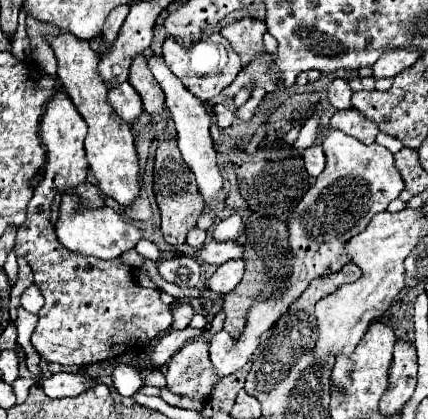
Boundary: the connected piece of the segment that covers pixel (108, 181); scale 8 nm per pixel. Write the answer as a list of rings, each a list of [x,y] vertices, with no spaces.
[[[59,34],[57,38],[49,38],[49,42],[57,56],[57,64],[59,64],[57,76],[63,84],[63,90],[89,126],[85,138],[85,150],[87,150],[91,172],[99,182],[99,190],[105,196],[117,200],[123,208],[131,206],[131,202],[139,194],[139,162],[133,144],[135,138],[131,128],[125,122],[119,122],[119,118],[115,118],[115,112],[107,102],[107,88],[103,86],[103,80],[99,78],[97,72],[99,56],[91,50],[89,42],[83,42],[73,34]]]

